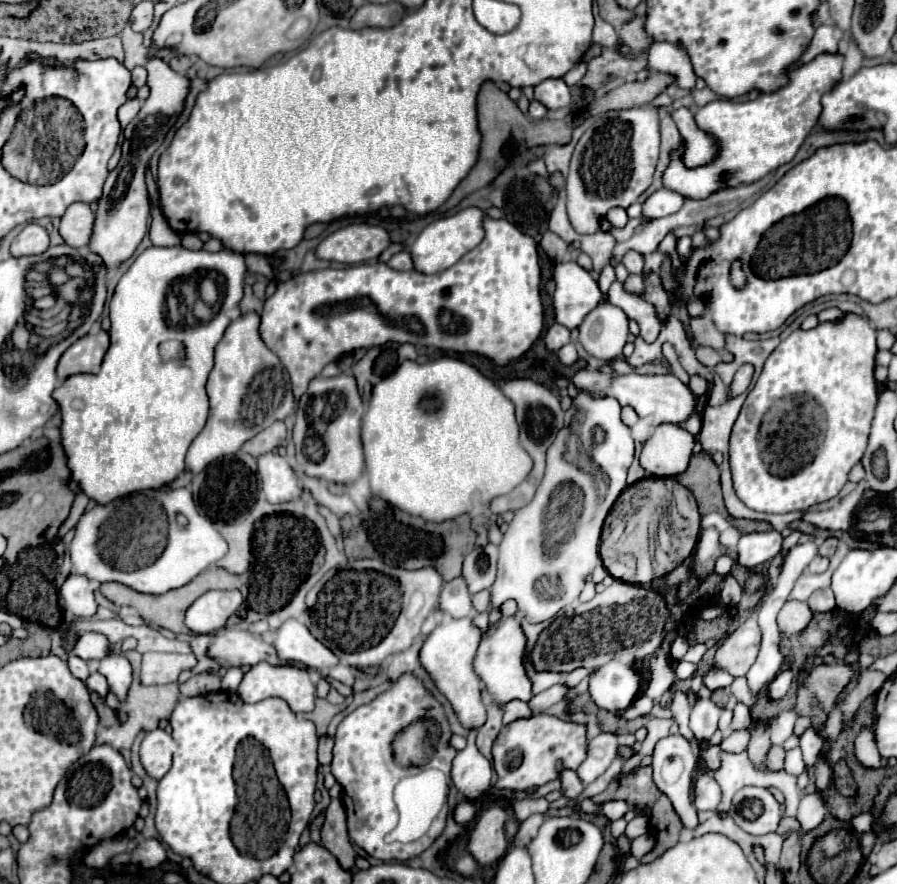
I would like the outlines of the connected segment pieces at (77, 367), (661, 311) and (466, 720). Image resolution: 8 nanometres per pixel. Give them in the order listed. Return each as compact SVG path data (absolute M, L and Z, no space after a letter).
M98 331L96 335L84 335L70 345L58 361L58 381L64 381L76 373L98 373L102 357L108 349L108 333Z
M652 273L652 275L646 279L644 299L650 301L650 303L656 307L660 319L664 319L664 317L670 313L670 299L668 299L668 293L666 293L666 291L662 289L662 285L660 285L658 273Z
M470 617L464 619L446 619L442 621L426 639L422 651L420 651L420 661L424 669L432 675L436 687L446 695L446 699L452 703L456 717L460 723L470 729L470 727L480 727L482 721L486 721L486 703L482 701L482 681L474 669L474 657L476 649L482 641L480 631L472 625Z

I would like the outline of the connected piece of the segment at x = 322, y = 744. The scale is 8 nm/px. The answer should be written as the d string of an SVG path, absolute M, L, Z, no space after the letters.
M322 735L318 739L318 761L322 767L328 767L332 761L332 745L334 745L334 741L330 735Z

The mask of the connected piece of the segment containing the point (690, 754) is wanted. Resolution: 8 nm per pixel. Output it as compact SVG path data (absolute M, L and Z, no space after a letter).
M668 735L662 741L658 741L656 747L654 747L654 759L652 759L654 783L672 801L676 815L680 817L682 825L688 827L688 829L694 829L698 825L696 809L694 809L694 805L690 801L690 793L692 793L692 773L696 769L696 763L698 763L698 755L690 747L690 741L686 741L682 735Z

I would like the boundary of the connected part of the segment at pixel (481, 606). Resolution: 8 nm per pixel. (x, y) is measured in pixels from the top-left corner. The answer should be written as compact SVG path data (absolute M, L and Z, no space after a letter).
M482 591L482 593L476 593L472 597L472 605L476 611L488 611L490 609L490 591Z

